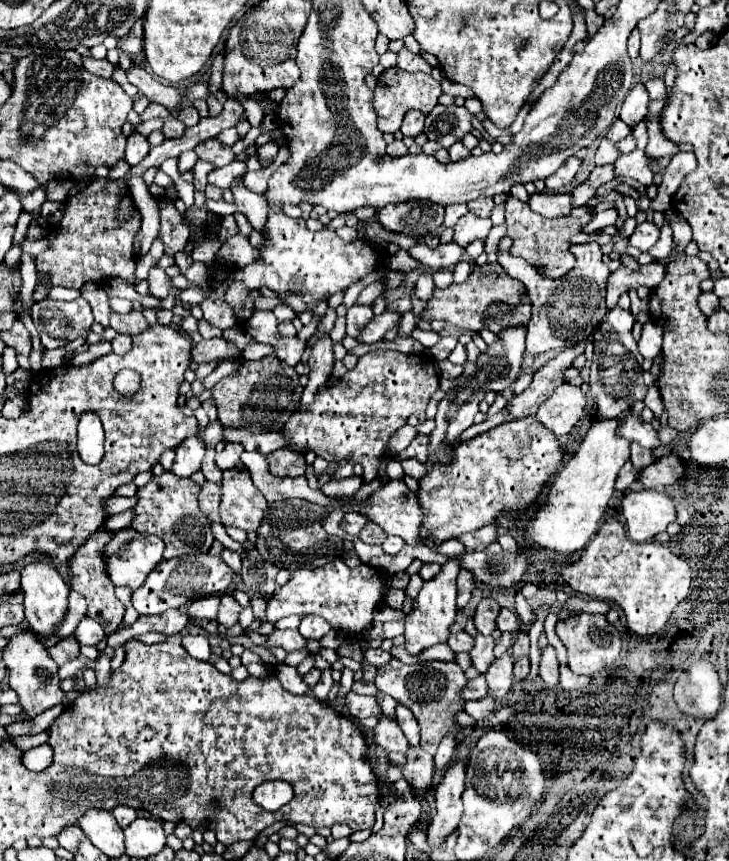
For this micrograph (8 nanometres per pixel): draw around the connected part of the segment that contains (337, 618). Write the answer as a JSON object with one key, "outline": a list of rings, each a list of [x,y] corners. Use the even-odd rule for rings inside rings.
{"outline":[[[334,559],[318,569],[300,569],[292,575],[292,579],[274,593],[268,601],[268,621],[276,623],[286,615],[320,615],[324,617],[336,631],[346,633],[362,633],[372,623],[372,611],[384,597],[384,583],[380,573],[370,565],[360,565],[350,569],[342,559]]]}

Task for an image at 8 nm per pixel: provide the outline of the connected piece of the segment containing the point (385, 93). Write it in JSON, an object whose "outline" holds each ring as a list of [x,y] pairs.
{"outline":[[[398,67],[386,69],[380,77],[378,77],[378,85],[374,89],[374,111],[378,115],[378,129],[382,133],[396,133],[400,129],[402,117],[408,109],[417,109],[425,115],[428,114],[438,103],[438,95],[442,93],[440,83],[432,79],[432,75],[426,73],[408,73],[402,71]]]}

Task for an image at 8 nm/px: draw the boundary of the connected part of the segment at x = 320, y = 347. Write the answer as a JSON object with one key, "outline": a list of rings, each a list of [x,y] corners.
{"outline":[[[324,333],[310,349],[310,357],[308,357],[308,365],[310,365],[310,375],[308,377],[310,377],[310,381],[304,387],[302,403],[314,401],[314,395],[318,393],[318,389],[330,379],[332,363],[334,363],[332,341],[330,341],[330,335]]]}

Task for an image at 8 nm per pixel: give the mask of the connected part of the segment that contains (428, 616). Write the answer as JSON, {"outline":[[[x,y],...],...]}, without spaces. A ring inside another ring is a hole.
{"outline":[[[464,553],[448,557],[448,561],[444,565],[440,565],[440,573],[434,579],[424,581],[418,597],[414,599],[412,611],[406,617],[406,631],[404,631],[404,637],[406,637],[404,647],[408,649],[410,655],[416,655],[436,643],[448,641],[450,625],[456,621],[456,613],[458,613],[456,611],[456,577],[462,569],[462,557],[464,557]]]}

